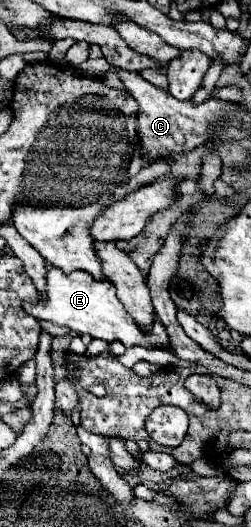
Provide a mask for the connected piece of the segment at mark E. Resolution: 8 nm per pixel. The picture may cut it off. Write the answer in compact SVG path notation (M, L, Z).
M47 264L45 282L47 282L45 298L39 296L37 302L23 304L25 312L35 316L37 320L49 320L53 324L67 326L69 330L75 330L77 334L89 334L93 338L101 338L107 342L121 340L125 346L139 344L145 348L155 348L155 346L169 348L169 334L163 328L163 324L157 320L153 324L153 332L143 334L139 330L139 326L135 324L135 320L131 320L131 316L127 316L121 300L115 294L115 286L111 282L95 280L89 272L83 272L83 270L65 274L61 268L51 266L51 264Z

